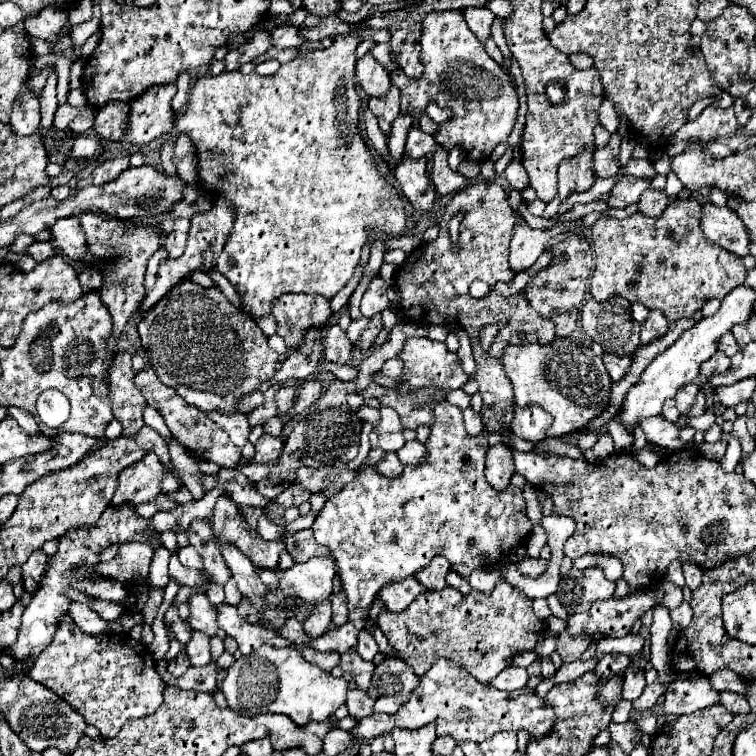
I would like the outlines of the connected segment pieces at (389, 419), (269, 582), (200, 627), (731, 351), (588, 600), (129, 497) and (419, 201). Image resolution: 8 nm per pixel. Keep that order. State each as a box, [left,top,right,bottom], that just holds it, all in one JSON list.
[[378,406,402,432],[258,569,279,588],[188,594,218,635],[718,332,738,356],[558,568,614,614],[112,452,166,506],[394,156,434,212]]

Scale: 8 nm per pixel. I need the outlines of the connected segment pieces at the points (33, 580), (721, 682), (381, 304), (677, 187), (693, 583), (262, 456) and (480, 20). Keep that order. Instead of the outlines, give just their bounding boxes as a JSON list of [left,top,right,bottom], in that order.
[[20,550,48,592],[710,670,746,694],[362,278,388,318],[664,172,684,196],[684,564,702,590],[254,434,282,464],[464,6,494,42]]

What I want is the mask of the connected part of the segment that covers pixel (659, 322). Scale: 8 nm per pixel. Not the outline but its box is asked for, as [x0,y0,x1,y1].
[640,312,668,344]

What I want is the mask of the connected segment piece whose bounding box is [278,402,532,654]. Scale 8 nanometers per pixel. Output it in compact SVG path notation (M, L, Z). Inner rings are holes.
M438 402L434 406L434 422L430 424L430 436L424 448L426 448L426 460L418 466L412 464L404 466L402 474L392 480L380 476L372 466L360 468L358 476L350 484L346 484L346 488L338 492L334 500L328 500L324 504L324 508L320 510L320 514L312 524L312 530L314 530L314 538L334 552L338 574L342 576L342 588L348 596L348 610L350 610L348 622L312 640L304 632L303 624L295 618L290 618L286 626L278 629L278 634L282 634L290 645L308 644L318 652L338 652L338 654L350 652L352 646L356 644L358 632L364 628L364 616L370 604L374 602L378 588L382 588L382 584L390 580L404 580L408 576L414 576L436 554L448 558L452 570L458 572L464 580L468 580L470 574L478 568L500 568L504 558L508 562L516 546L526 544L528 534L532 530L532 522L526 516L522 490L510 484L510 488L500 492L486 482L484 476L484 458L488 452L486 436L480 434L472 438L466 434L460 408L448 402Z

